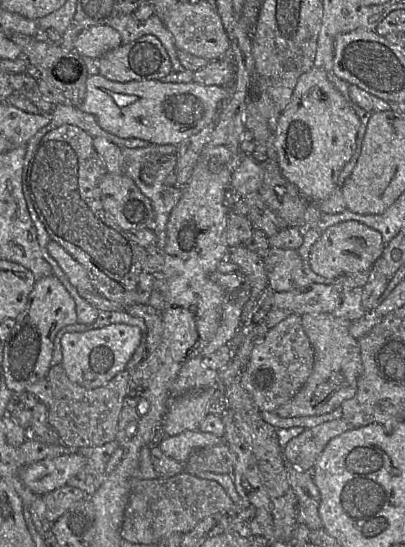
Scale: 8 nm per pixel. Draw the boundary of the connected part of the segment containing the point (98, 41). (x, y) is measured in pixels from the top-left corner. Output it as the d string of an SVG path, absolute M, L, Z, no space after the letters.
M98 25L86 28L77 36L75 51L81 56L99 59L121 44L118 31L108 25Z

